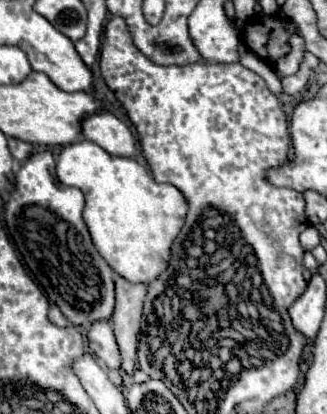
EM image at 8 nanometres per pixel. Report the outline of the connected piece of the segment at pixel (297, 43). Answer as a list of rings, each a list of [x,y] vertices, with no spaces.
[[[294,33],[290,37],[290,51],[274,63],[274,73],[278,75],[278,79],[284,79],[288,75],[294,75],[300,69],[300,63],[304,59],[304,49],[306,47],[304,47],[302,35]]]

